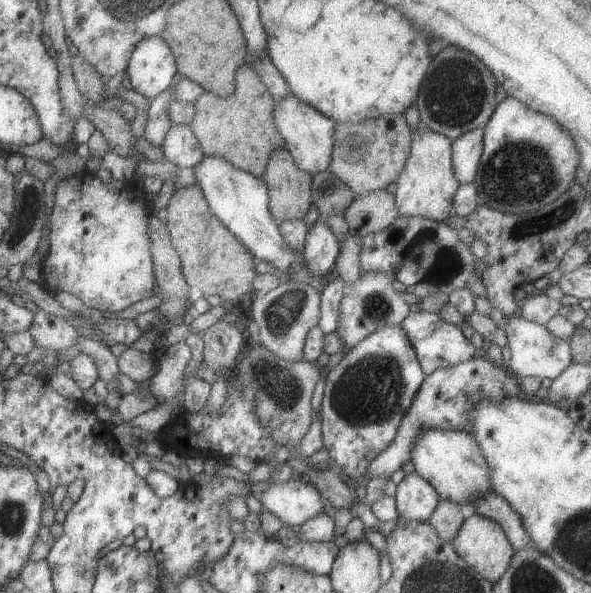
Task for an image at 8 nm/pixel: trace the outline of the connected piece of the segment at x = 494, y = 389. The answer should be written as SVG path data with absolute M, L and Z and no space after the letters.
M478 352L470 360L438 369L432 375L425 374L424 381L413 399L412 405L404 419L401 420L396 439L381 452L369 466L367 477L379 476L389 479L403 462L410 461L410 449L419 429L436 427L437 429L464 431L470 434L468 410L479 399L487 397L491 401L500 401L503 395L502 382L509 375L508 370L493 364L482 352Z

